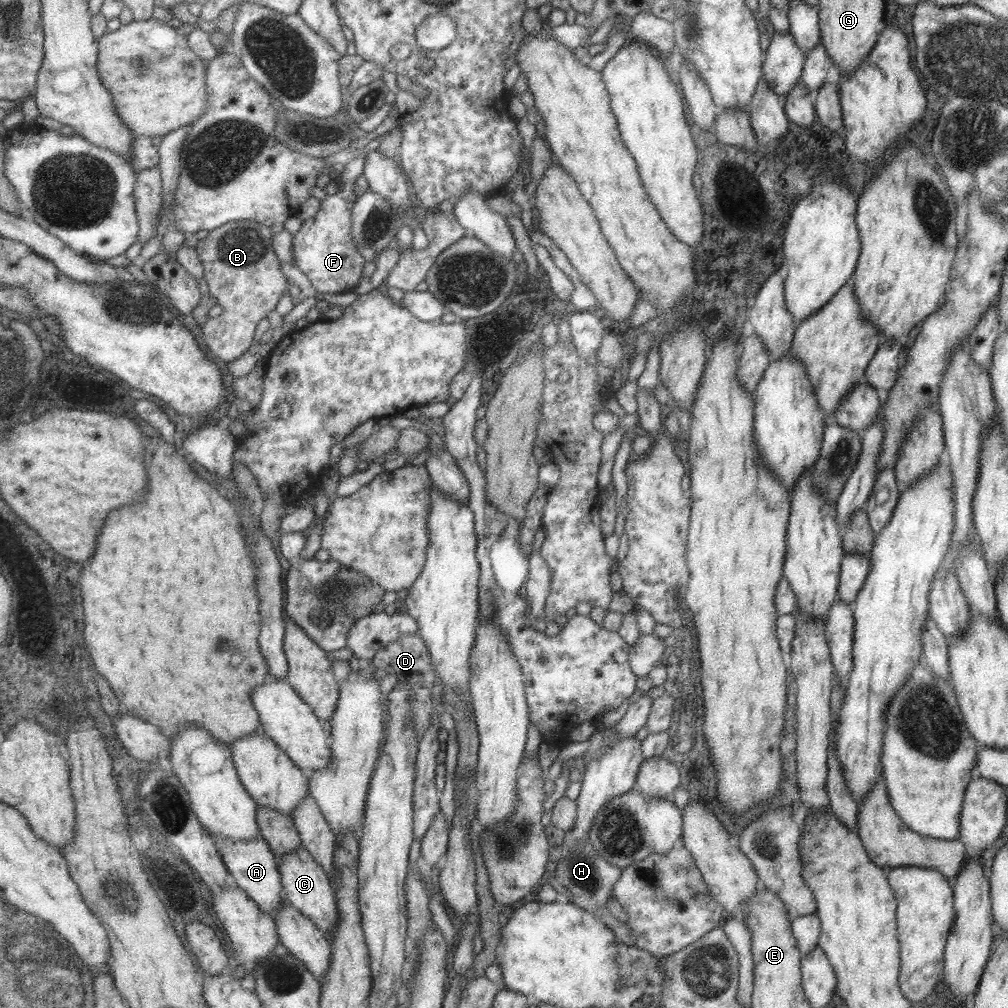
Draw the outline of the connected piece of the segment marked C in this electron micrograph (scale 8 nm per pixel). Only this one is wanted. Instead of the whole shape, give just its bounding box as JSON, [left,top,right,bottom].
[277,848,338,932]

